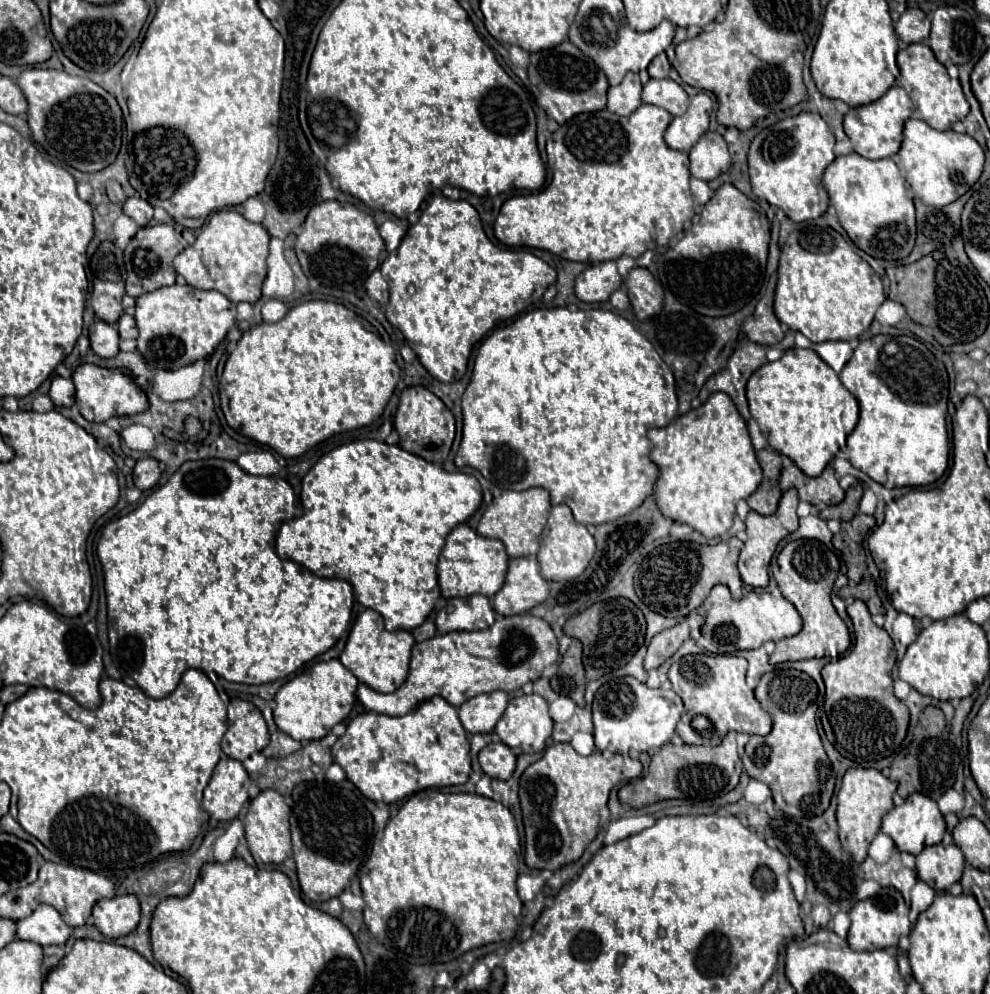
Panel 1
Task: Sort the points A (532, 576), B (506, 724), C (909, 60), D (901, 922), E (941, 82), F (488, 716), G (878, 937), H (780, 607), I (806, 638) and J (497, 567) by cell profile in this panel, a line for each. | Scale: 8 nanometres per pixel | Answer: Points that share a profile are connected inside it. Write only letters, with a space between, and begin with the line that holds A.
A
B
C E
D G
F
H
I
J

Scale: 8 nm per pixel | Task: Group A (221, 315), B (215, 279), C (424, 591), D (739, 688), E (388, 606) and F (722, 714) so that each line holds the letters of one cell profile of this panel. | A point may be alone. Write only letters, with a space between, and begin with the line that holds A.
A
B
C E
D F

